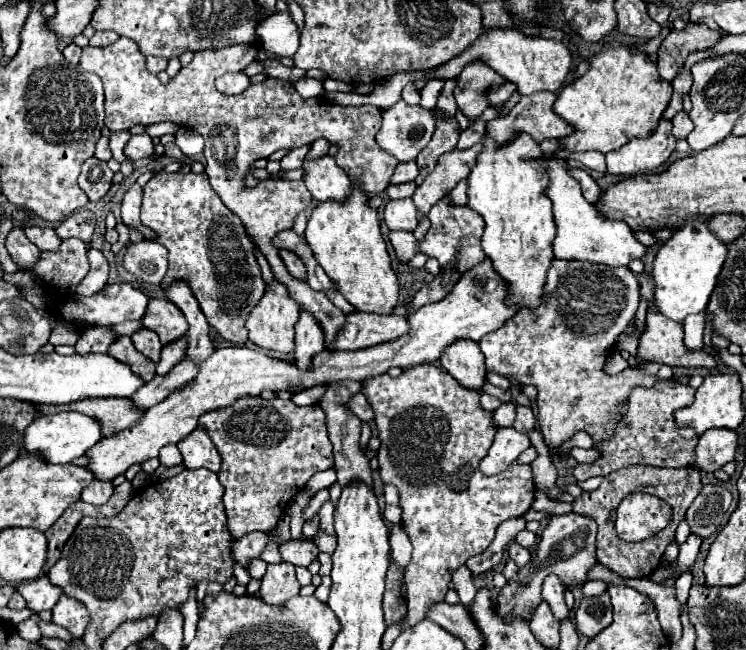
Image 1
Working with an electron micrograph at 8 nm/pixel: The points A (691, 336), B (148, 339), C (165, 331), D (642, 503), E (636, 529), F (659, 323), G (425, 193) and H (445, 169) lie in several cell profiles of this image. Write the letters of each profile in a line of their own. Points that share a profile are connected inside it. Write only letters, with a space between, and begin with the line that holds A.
A
B
C
D E
F
G H

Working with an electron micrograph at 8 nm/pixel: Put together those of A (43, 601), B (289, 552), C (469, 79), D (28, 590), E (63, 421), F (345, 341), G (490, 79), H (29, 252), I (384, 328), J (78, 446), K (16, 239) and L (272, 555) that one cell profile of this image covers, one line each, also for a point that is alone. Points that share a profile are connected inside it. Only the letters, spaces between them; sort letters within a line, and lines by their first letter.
A D
B
C G
E J
F I
H K
L

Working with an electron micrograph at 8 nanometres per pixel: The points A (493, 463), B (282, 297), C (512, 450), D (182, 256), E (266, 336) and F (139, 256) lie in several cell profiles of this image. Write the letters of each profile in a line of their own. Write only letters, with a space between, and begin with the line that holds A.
A C
B E
D
F

